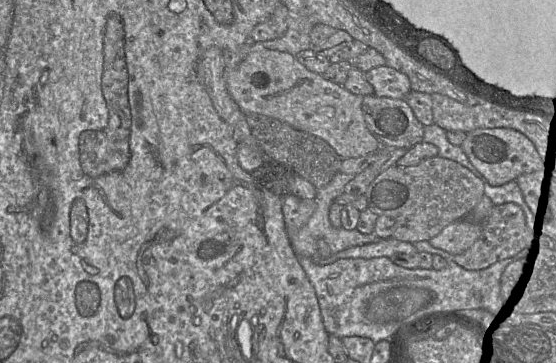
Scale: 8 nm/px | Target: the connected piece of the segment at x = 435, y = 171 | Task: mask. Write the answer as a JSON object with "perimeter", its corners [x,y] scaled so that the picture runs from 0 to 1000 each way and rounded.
{"perimeter":[[[786,430],[748,457],[691,468],[665,507],[656,540],[673,587],[710,606],[707,656],[745,672],[775,661],[806,620],[844,592],[871,540],[871,507],[827,449]]]}

